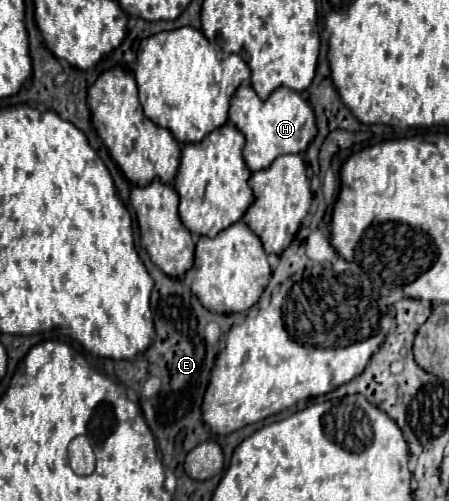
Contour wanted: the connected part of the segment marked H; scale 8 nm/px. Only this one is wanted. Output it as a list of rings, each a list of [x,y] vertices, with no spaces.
[[[242,83],[230,101],[230,113],[228,121],[236,125],[242,135],[246,137],[244,147],[244,161],[250,171],[268,169],[270,163],[284,153],[304,153],[308,143],[316,135],[316,123],[314,123],[314,111],[310,103],[296,91],[288,87],[278,87],[266,101],[262,101],[256,91]]]

